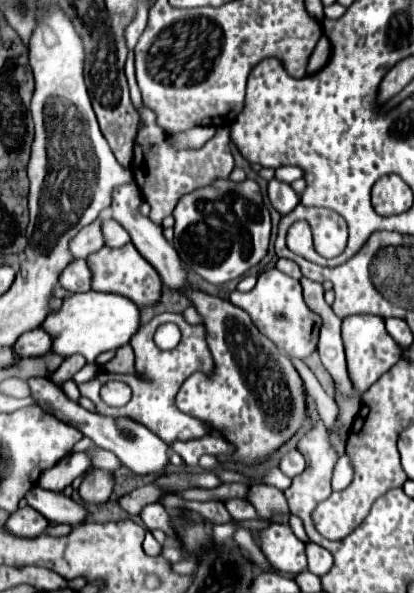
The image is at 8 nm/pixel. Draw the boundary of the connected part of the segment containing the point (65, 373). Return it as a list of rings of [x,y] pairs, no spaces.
[[[71,355],[71,357],[67,357],[67,359],[57,367],[57,371],[51,375],[51,381],[53,381],[57,387],[61,387],[65,381],[73,379],[73,375],[75,375],[85,363],[87,363],[87,361],[85,361],[83,355]]]

